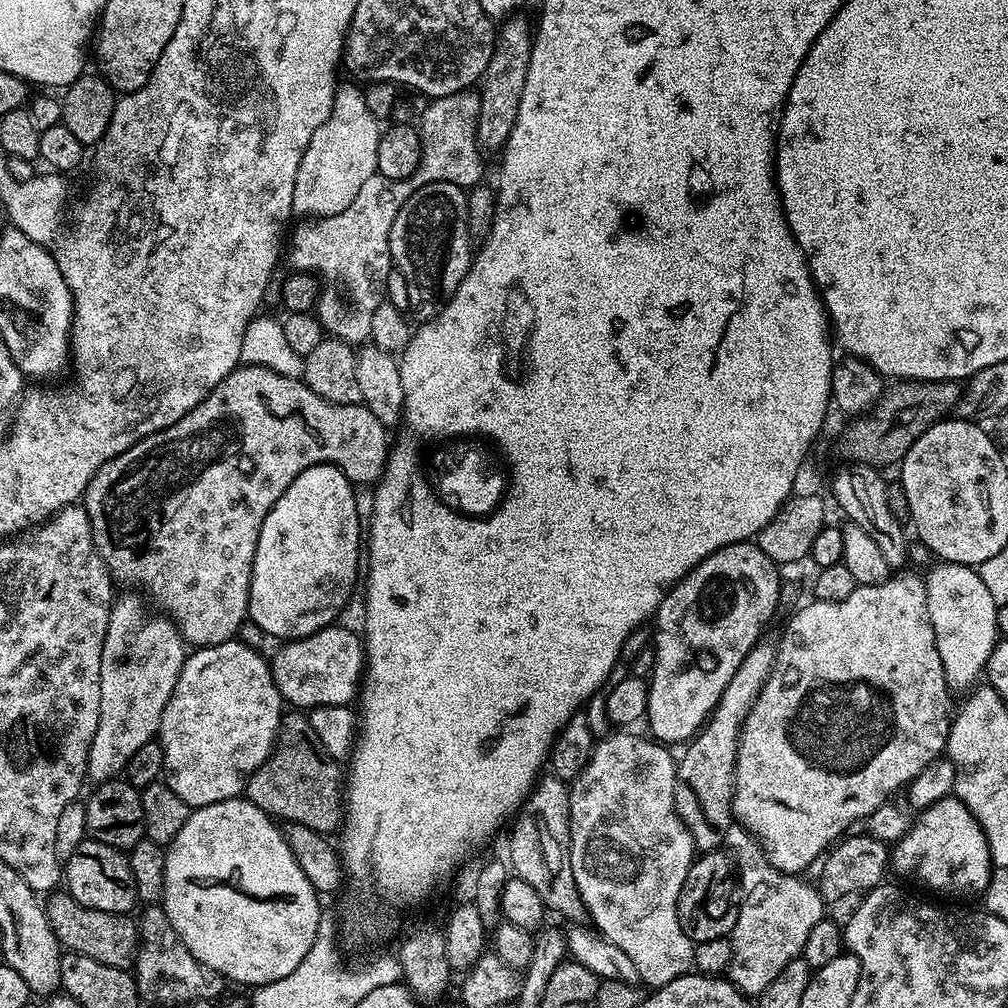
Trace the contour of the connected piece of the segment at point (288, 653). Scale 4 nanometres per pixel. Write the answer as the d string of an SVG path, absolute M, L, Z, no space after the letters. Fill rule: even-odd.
M329 626L301 640L290 640L270 656L272 677L280 691L281 701L288 700L293 709L311 710L317 706L351 705L357 699L358 689L366 667L364 642L348 628Z

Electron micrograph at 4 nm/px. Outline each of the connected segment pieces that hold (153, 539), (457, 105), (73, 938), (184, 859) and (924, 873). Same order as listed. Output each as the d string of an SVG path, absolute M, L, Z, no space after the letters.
M244 364L237 366L233 372L226 374L222 378L222 382L218 382L218 386L214 386L214 390L210 390L206 394L206 398L202 402L198 402L198 406L194 406L194 410L190 410L182 418L178 418L178 422L174 422L170 426L166 426L162 430L158 430L149 436L143 436L137 444L130 446L122 454L118 454L112 460L108 460L100 469L94 474L94 478L90 478L90 482L86 486L84 495L82 497L82 506L86 510L86 514L90 518L90 530L92 531L92 541L98 550L98 554L102 558L102 562L107 566L113 581L124 584L137 584L141 588L141 593L148 592L147 599L153 605L157 604L159 611L167 616L169 620L175 624L180 631L180 637L185 642L185 645L191 646L193 649L209 648L215 644L221 644L227 640L233 639L237 635L236 632L248 620L248 595L250 594L250 578L252 577L252 567L254 566L254 554L258 550L258 534L262 534L262 522L266 522L266 514L274 506L274 502L278 502L278 498L282 498L282 494L286 494L286 490L290 486L290 482L294 482L294 478L298 478L298 474L302 470L306 470L315 464L333 464L345 476L347 480L352 481L353 485L360 486L360 484L368 484L368 486L375 485L379 480L380 475L384 472L384 467L388 461L388 453L390 451L390 439L388 440L389 429L382 423L378 422L378 418L374 418L374 414L362 402L359 404L331 404L326 402L326 398L318 398L318 394L314 394L314 390L310 390L304 385L303 379L296 379L294 377L284 377L280 373L276 373L272 369L265 368L262 364Z
M465 90L462 92L455 92L449 96L438 96L429 99L425 104L428 105L425 106L424 113L420 116L420 124L418 123L420 141L422 142L422 158L420 159L418 170L414 170L414 174L410 174L410 178L406 178L405 180L391 180L379 174L366 178L366 182L362 185L362 190L358 190L358 194L354 194L354 202L350 202L350 206L346 206L346 210L342 210L338 214L330 214L329 216L318 216L309 219L307 223L300 222L300 225L298 225L296 229L294 229L295 227L291 229L291 232L293 231L292 241L290 241L289 244L287 241L286 244L286 260L289 260L289 262L293 264L291 267L297 272L311 273L318 278L319 295L316 297L314 315L316 319L319 320L321 329L323 329L329 337L337 340L345 340L346 343L353 346L363 345L365 341L369 339L374 312L377 310L380 302L385 299L384 287L386 286L386 278L394 270L392 255L388 253L390 250L390 226L394 226L394 218L398 218L398 210L402 210L406 198L410 198L410 194L414 194L418 189L422 186L426 186L430 182L450 182L451 184L457 184L459 188L467 190L475 188L477 184L485 179L483 160L485 157L482 155L482 149L479 142L476 140L476 135L478 134L478 110L480 109L479 95L477 95L475 91Z
M66 902L64 910L58 908L58 922L50 922L50 926L56 939L69 952L94 958L94 962L102 962L106 966L125 970L133 967L133 956L140 942L140 930L137 921L131 915L93 908L78 910L74 902Z
M247 798L189 811L182 830L166 845L162 907L186 950L236 984L261 986L285 978L306 957L318 934L321 897L294 858L281 825Z
M955 794L944 796L938 802L934 802L928 808L919 813L920 816L908 825L908 833L900 840L895 841L894 849L890 854L890 864L895 870L904 875L920 880L932 890L946 894L966 894L968 892L981 895L986 891L989 880L993 875L994 865L990 855L990 846L986 842L986 834L982 826L976 820L974 814L970 814L968 807L958 799Z

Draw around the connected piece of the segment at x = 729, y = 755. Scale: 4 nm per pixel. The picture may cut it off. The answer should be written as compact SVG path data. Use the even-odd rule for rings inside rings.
M762 638L752 647L750 654L742 658L742 666L734 670L734 678L730 678L726 690L722 690L722 698L716 703L707 724L683 749L684 757L679 757L676 765L676 809L682 822L690 830L693 845L701 853L717 851L724 843L726 830L730 830L734 823L732 785L736 778L740 727L744 725L752 703L758 698L772 667L776 665L777 651L777 645L773 641L771 644L768 638Z

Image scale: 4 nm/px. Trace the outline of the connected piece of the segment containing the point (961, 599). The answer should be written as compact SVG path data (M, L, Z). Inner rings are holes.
M943 562L934 564L927 569L929 572L924 576L924 585L926 610L930 610L930 626L934 626L934 642L938 642L938 658L942 658L949 689L971 689L977 683L975 680L979 676L981 679L987 669L988 659L998 639L998 606L975 567Z

